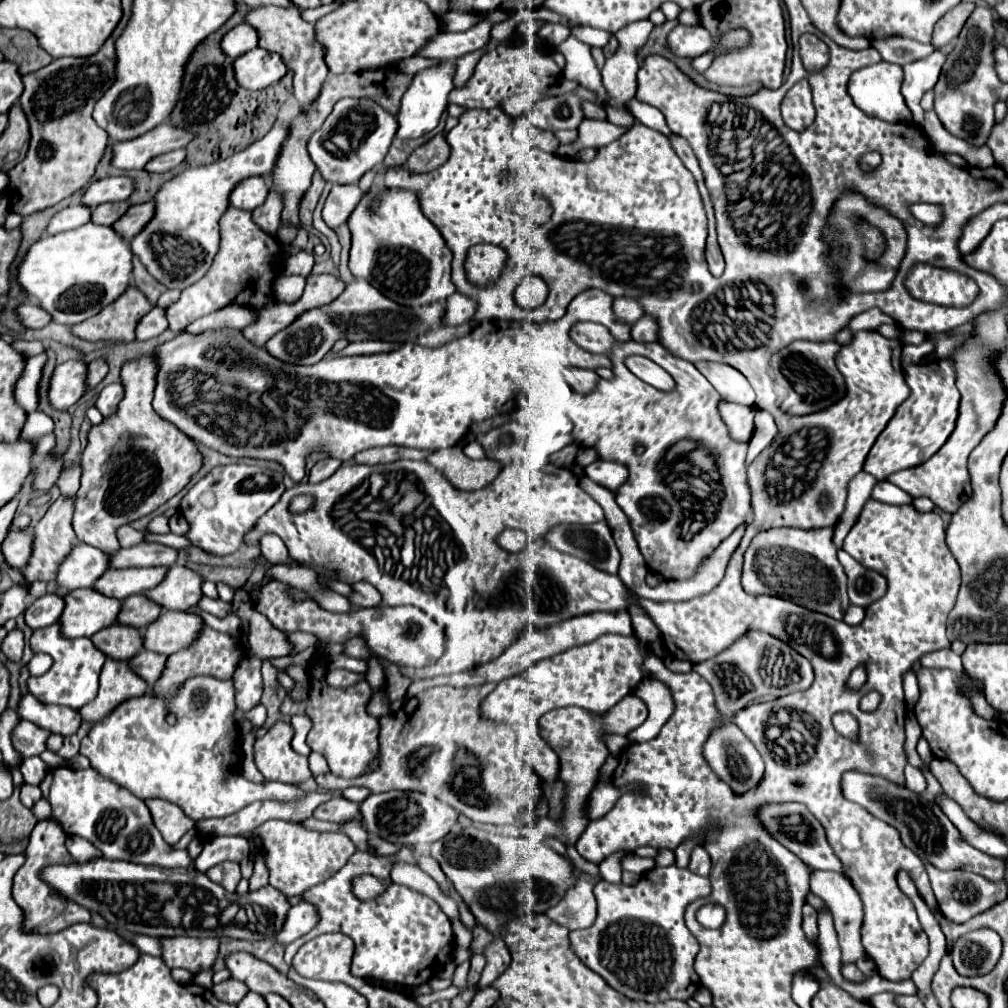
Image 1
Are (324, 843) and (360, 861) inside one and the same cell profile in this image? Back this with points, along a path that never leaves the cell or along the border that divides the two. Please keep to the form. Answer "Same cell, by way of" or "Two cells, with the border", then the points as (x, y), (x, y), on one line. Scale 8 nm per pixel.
Two cells, with the border (301, 896), (310, 887), (319, 885), (326, 881), (326, 879), (336, 875), (357, 850)

